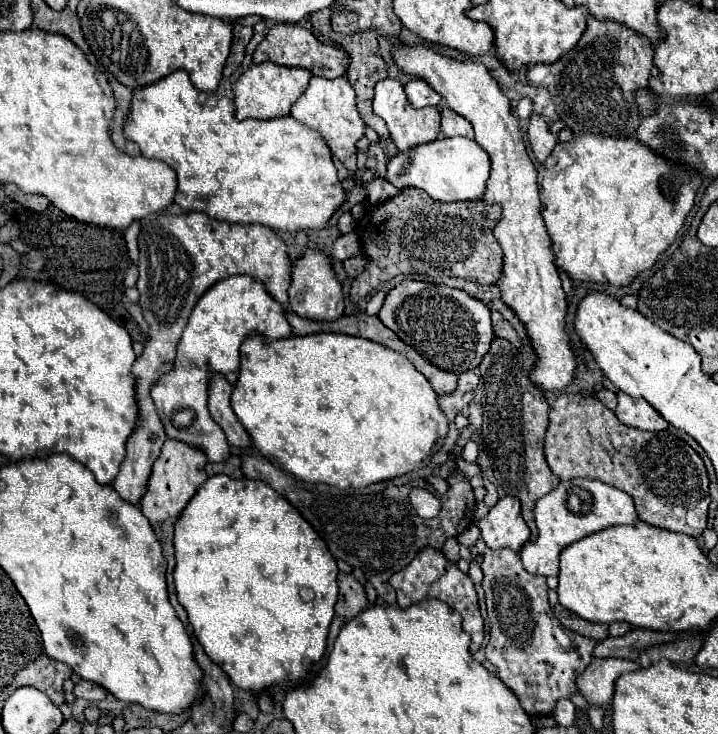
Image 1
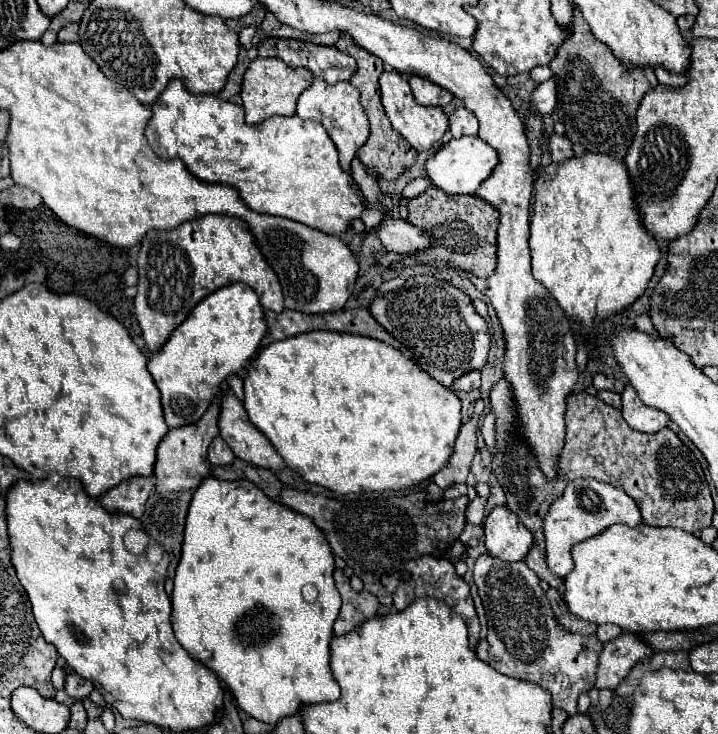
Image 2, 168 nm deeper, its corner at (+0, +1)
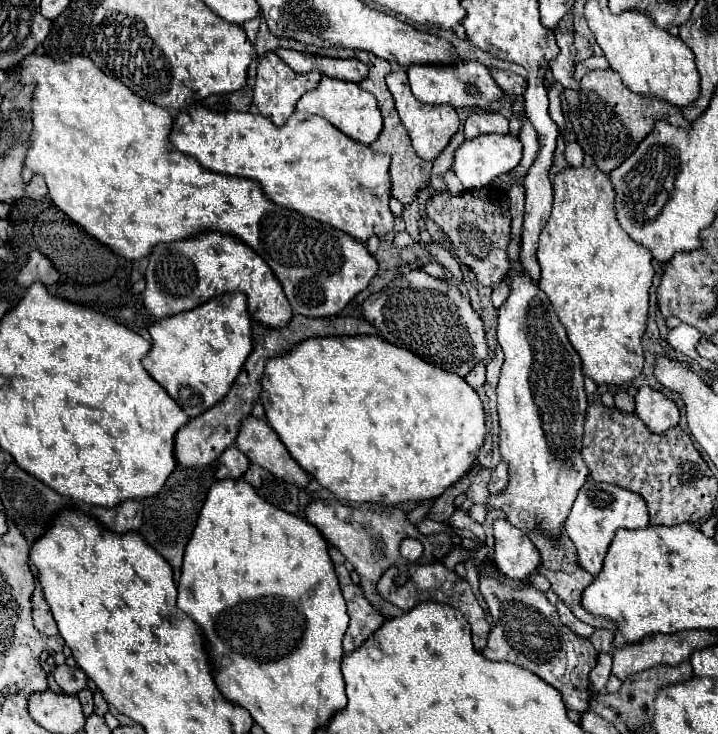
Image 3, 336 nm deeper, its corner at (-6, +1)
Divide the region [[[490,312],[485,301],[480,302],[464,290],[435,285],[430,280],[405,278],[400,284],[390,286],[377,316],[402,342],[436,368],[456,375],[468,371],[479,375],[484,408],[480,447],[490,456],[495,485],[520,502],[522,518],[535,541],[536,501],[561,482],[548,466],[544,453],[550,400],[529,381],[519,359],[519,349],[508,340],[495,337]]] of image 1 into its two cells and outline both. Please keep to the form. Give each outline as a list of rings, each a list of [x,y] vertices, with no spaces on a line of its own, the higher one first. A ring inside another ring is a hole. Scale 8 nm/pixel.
[[[405,278],[400,284],[390,286],[377,316],[384,326],[430,364],[460,375],[476,371],[490,350],[495,339],[490,312],[485,301],[480,302],[464,290],[435,285],[430,280]]]
[[[495,337],[490,350],[476,369],[482,384],[483,410],[481,448],[490,456],[496,486],[521,504],[522,518],[531,530],[531,539],[537,540],[534,520],[536,501],[560,485],[561,478],[548,466],[545,457],[545,437],[549,425],[550,400],[529,381],[522,367],[519,349],[508,340]]]

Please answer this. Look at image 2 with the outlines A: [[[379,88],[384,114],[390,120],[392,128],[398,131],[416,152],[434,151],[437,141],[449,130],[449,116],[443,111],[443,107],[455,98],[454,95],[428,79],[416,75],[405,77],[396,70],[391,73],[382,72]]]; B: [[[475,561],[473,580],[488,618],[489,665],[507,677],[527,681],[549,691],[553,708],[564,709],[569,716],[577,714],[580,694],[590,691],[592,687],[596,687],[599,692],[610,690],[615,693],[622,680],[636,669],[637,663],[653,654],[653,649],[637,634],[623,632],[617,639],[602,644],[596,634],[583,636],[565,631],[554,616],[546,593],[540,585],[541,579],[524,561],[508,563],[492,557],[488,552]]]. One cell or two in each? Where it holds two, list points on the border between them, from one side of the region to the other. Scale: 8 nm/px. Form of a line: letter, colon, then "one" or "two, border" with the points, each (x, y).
A: two, border (408, 77), (408, 84), (413, 98), (420, 105), (442, 107)
B: two, border (603, 644), (597, 659), (594, 687)

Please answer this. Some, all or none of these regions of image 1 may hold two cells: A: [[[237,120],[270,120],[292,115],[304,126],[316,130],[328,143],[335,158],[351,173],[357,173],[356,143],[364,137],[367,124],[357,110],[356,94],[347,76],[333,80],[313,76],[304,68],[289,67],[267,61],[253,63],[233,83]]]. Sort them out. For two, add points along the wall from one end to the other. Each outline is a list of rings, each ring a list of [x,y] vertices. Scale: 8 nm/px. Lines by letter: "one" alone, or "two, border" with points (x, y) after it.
A: two, border (312, 75), (305, 90), (290, 107), (291, 114)

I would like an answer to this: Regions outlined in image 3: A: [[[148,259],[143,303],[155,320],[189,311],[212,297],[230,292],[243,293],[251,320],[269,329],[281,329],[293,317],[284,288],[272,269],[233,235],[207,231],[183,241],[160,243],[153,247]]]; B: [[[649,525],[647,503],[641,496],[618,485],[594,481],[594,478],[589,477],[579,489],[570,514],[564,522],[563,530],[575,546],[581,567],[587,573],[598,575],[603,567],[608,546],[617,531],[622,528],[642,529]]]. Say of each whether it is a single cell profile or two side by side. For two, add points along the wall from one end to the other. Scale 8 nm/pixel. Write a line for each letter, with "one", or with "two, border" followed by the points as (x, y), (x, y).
A: one
B: one

